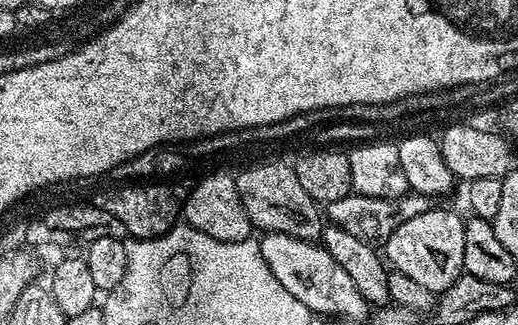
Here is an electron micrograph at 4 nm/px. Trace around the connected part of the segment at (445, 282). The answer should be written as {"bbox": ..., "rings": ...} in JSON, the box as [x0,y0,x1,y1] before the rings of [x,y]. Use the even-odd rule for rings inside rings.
{"bbox":[384,208,464,292],"rings":[[[433,208],[423,215],[415,216],[400,225],[384,243],[384,258],[395,271],[410,276],[419,284],[424,284],[435,292],[444,292],[458,279],[464,264],[463,215],[453,214],[450,210]]]}

